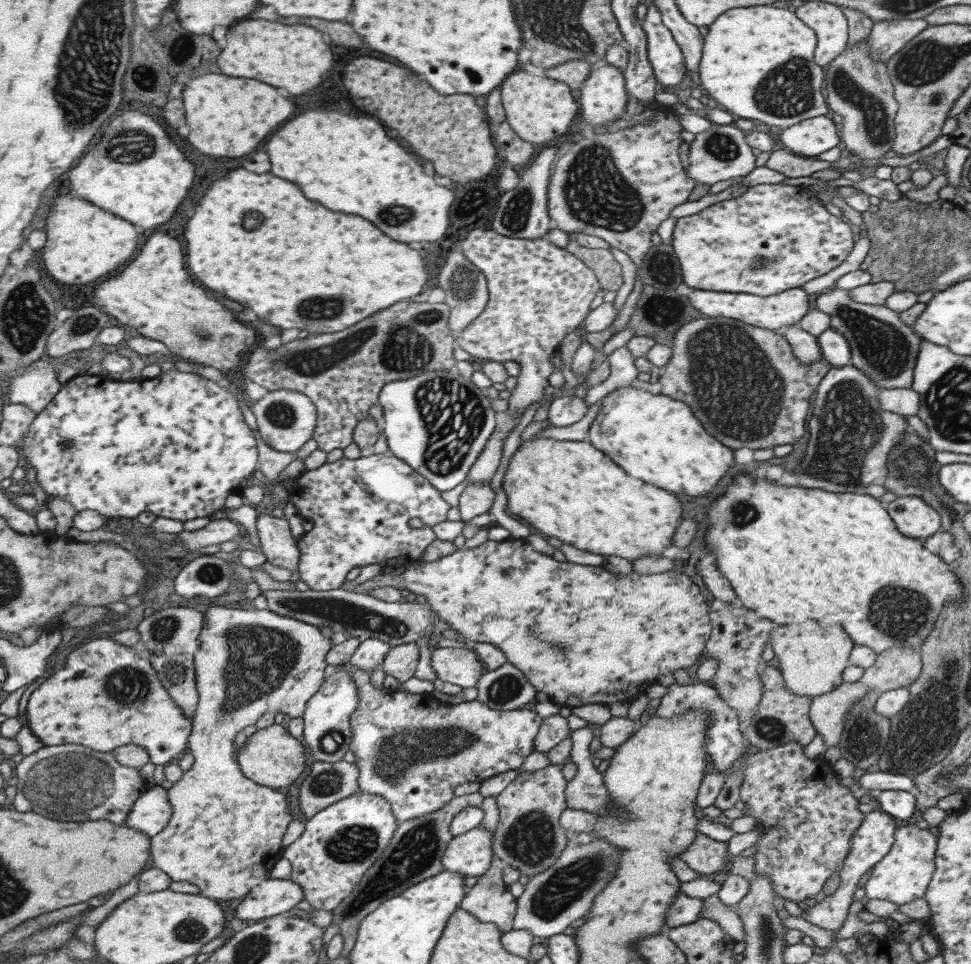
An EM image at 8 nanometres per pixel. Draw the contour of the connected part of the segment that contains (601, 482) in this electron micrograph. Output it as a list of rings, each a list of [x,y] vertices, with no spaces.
[[[546,437],[528,439],[509,459],[502,478],[506,507],[530,526],[548,537],[571,544],[579,550],[603,556],[619,556],[633,561],[640,556],[658,556],[672,545],[672,536],[681,516],[681,501],[669,491],[661,490],[633,478],[605,453],[583,441],[557,441]]]

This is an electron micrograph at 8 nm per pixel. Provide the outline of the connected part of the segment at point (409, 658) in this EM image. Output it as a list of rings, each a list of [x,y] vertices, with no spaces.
[[[415,643],[391,647],[380,666],[385,674],[393,676],[399,683],[405,682],[413,677],[419,658],[418,651]]]

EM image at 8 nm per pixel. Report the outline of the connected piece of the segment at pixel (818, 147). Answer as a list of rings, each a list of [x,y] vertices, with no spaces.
[[[829,115],[797,122],[776,133],[775,137],[781,141],[786,151],[810,158],[836,147],[839,142]]]

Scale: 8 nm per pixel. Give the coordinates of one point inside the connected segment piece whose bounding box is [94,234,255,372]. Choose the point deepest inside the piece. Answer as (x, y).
(156, 295)

